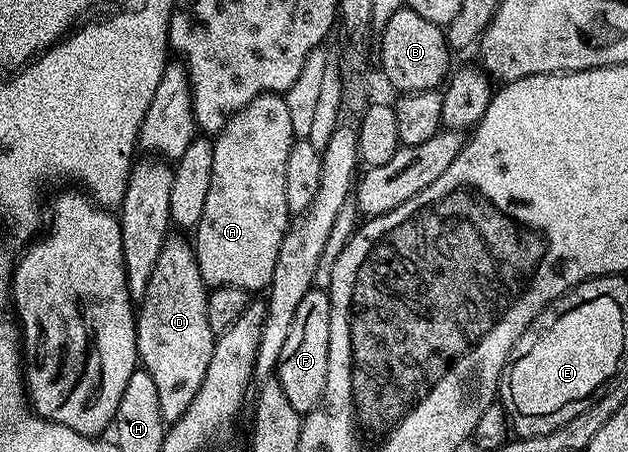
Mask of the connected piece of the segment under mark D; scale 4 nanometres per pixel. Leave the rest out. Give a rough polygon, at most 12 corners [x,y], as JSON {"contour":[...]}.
{"contour":[[167,238],[139,300],[138,361],[168,425],[216,336],[191,242]]}

